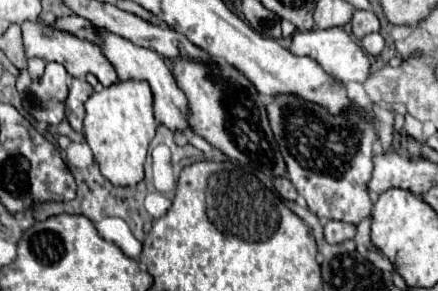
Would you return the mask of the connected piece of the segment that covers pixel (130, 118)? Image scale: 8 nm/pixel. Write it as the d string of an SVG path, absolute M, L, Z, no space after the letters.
M119 81L99 93L93 93L89 101L85 101L85 111L87 115L83 135L93 149L103 177L121 187L137 185L143 179L147 147L157 129L149 85L145 81Z

